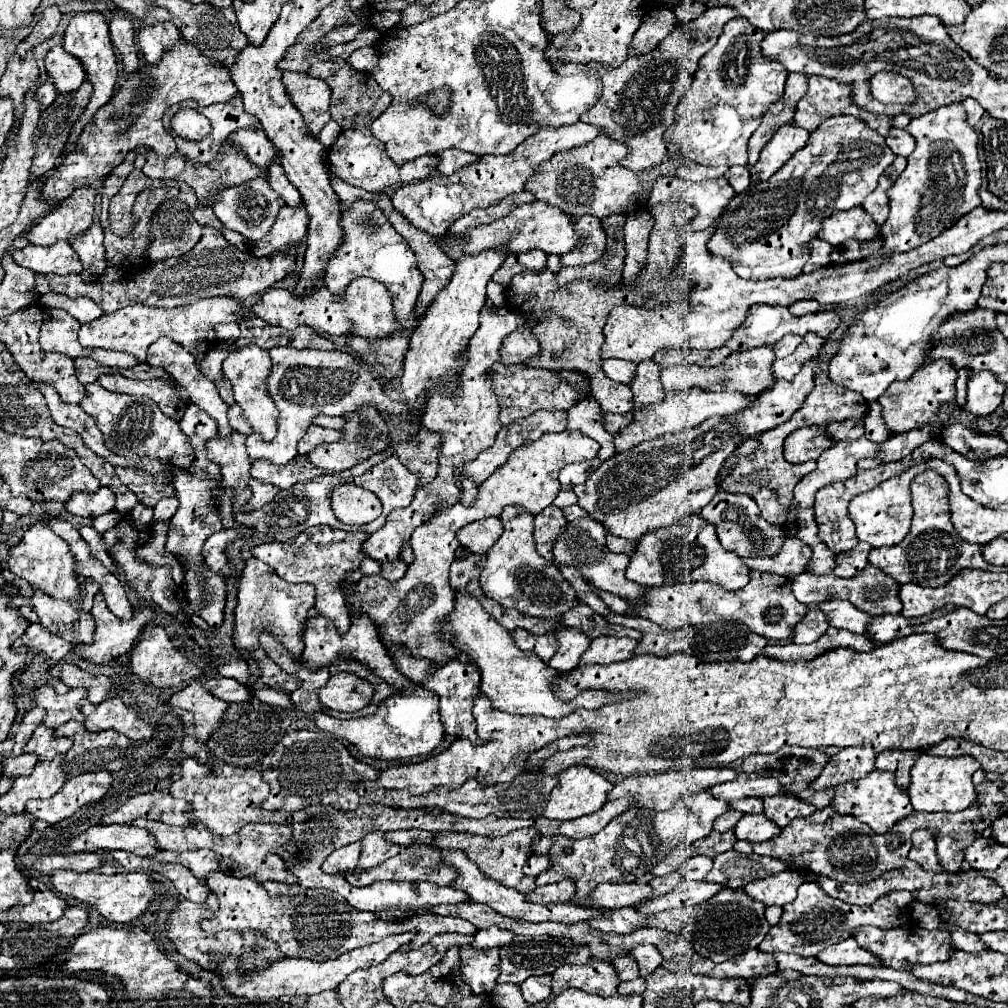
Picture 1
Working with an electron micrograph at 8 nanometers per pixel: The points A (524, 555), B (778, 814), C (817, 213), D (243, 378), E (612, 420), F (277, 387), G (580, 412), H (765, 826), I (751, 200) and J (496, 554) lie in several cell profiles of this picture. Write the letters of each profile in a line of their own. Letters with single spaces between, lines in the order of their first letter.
A J
B
C I
D
E
F
G
H

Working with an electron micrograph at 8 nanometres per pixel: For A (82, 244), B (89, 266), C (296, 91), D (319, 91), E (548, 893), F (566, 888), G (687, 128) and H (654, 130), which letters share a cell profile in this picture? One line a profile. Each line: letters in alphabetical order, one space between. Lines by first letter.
A B
C D
E F
G
H

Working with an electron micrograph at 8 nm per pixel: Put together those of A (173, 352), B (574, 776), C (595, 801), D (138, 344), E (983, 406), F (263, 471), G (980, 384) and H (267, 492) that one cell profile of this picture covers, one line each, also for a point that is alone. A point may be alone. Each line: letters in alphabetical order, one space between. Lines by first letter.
A
B C
D
E G
F
H

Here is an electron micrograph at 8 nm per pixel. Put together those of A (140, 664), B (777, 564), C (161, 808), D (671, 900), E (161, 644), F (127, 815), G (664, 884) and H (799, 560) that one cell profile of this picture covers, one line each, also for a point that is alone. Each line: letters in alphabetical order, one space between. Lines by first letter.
A E
B H
C F
D
G

